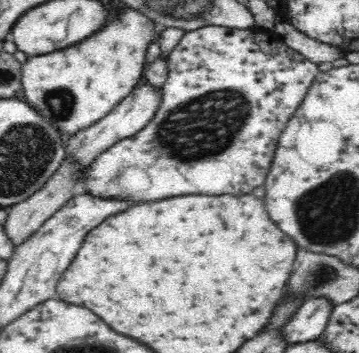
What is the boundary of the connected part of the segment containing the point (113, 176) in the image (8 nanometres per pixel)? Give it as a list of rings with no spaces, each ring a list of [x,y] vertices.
[[[217,25],[185,32],[166,60],[166,67],[168,77],[152,121],[136,135],[101,153],[87,169],[83,180],[90,195],[148,202],[190,193],[252,193],[265,182],[278,140],[319,72],[316,64],[288,47],[276,32]]]

